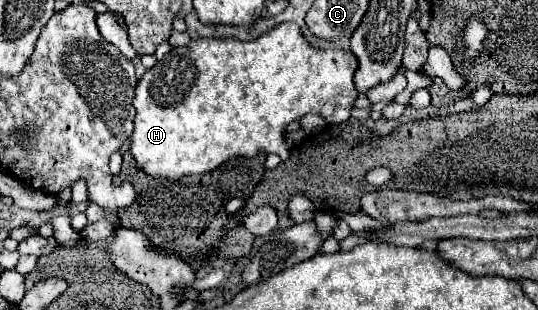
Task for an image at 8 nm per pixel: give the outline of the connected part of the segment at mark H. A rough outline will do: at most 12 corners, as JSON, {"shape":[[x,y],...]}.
{"shape":[[295,23],[199,39],[137,83],[149,177],[289,157],[291,121],[351,117],[351,51]]}

